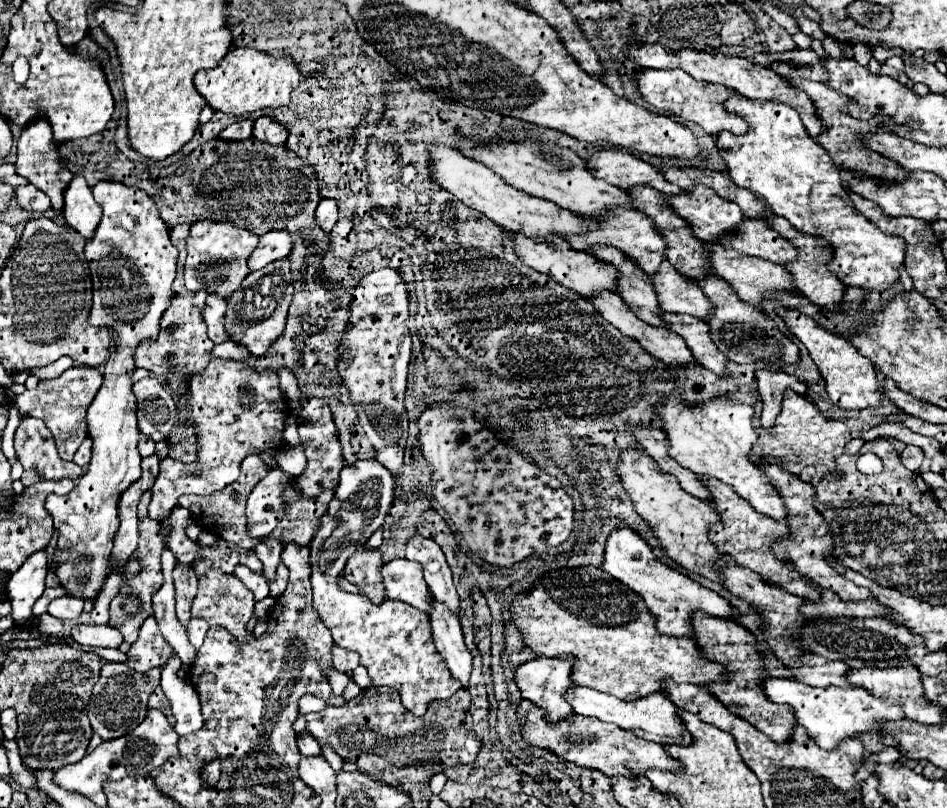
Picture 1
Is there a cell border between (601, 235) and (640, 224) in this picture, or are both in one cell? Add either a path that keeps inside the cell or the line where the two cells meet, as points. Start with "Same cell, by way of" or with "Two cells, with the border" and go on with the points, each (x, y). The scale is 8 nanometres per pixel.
Same cell, by way of (637, 227)

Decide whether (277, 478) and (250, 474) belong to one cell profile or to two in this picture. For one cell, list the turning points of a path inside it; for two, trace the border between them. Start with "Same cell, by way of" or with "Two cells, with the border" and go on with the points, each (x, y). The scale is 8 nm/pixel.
Two cells, with the border (258, 539), (252, 539), (247, 536), (246, 501), (253, 488), (272, 469)

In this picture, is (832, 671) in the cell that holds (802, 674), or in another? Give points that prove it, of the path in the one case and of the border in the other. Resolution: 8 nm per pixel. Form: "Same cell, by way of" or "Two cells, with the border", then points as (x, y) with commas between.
Same cell, by way of (815, 671)

